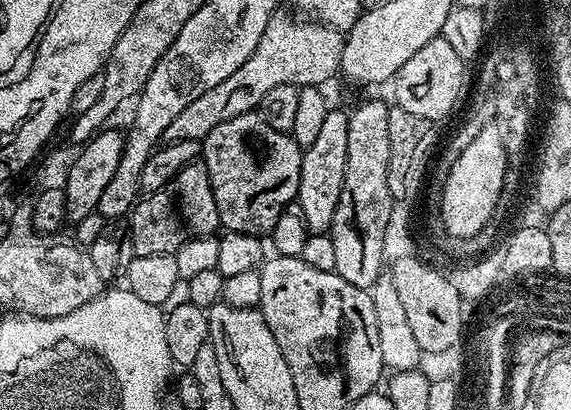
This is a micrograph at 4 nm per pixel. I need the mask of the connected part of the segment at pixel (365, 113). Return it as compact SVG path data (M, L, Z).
M369 98L358 104L349 114L347 128L347 172L343 178L343 192L339 196L339 208L335 208L335 220L331 224L328 236L335 246L334 271L347 284L355 284L355 288L368 290L383 273L381 261L385 258L385 233L391 230L394 221L395 203L391 196L391 188L387 188L387 166L391 160L391 135L387 132L390 103L380 102L377 98Z

